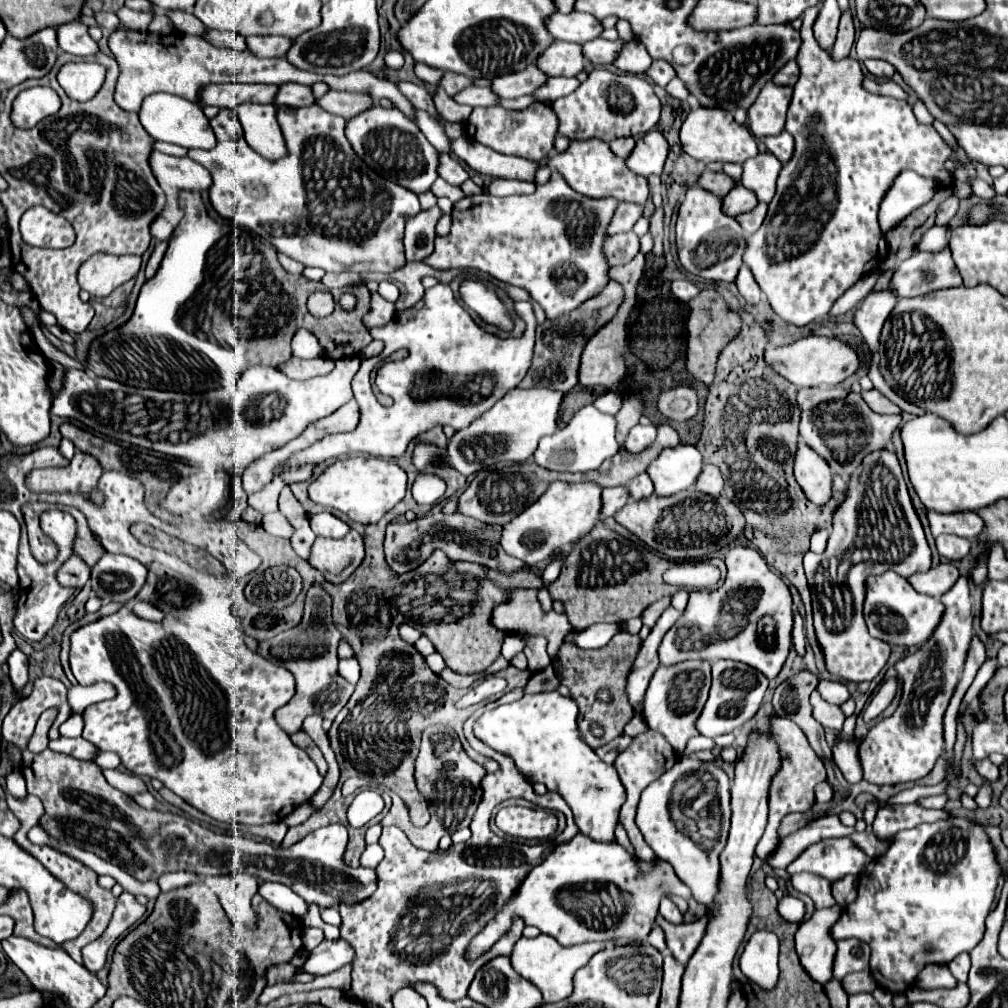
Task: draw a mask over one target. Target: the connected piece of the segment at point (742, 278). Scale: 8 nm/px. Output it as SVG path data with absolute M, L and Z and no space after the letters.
M745 264L741 266L735 284L737 284L739 294L745 298L747 304L757 304L757 302L761 300L761 290L759 290L759 286L757 286L757 282L755 282L751 270L749 270Z

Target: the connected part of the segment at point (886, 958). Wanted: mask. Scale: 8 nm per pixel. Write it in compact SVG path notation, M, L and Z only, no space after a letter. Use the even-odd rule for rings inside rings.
M949 816L947 820L939 820L935 824L919 824L911 830L903 830L903 832L897 832L893 836L893 842L889 846L889 850L871 860L871 864L865 868L865 872L859 876L859 886L857 886L857 900L849 906L843 908L839 920L833 924L831 928L831 936L835 936L835 940L841 940L841 938L859 938L863 942L867 942L871 946L871 976L875 978L875 982L881 986L881 988L887 988L891 994L903 994L907 988L913 986L913 980L917 978L917 974L927 966L927 964L949 964L957 954L961 952L971 952L979 940L983 938L983 932L985 932L985 918L991 910L991 904L993 904L993 898L995 898L995 888L997 888L997 880L1001 878L1001 866L997 862L997 854L991 846L991 838L987 836L983 824L975 822L975 820L967 820L967 818L953 818Z

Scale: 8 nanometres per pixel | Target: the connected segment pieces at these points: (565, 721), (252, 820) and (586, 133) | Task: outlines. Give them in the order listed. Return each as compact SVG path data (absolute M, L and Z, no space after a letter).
M559 692L527 694L521 700L487 710L473 724L473 734L499 754L511 756L515 768L527 776L531 784L543 782L547 790L561 794L575 816L579 830L595 840L613 840L613 828L625 788L617 770L603 760L579 738L577 732L577 704L563 698Z
M123 606L119 612L115 612L111 616L105 616L105 618L99 618L97 622L85 624L85 626L81 626L79 630L75 630L71 634L69 662L71 662L71 670L73 670L73 674L75 674L75 678L79 680L81 686L87 686L87 684L93 684L93 682L113 682L113 686L117 690L117 696L113 700L105 700L105 702L93 704L93 706L89 706L83 712L85 726L83 726L83 734L81 736L87 742L91 742L93 746L97 746L99 750L109 750L109 752L119 754L123 766L129 772L133 772L135 776L147 776L147 778L161 780L165 788L169 788L171 792L181 796L187 804L195 806L197 810L201 810L203 814L211 816L213 820L229 822L234 827L238 824L261 826L261 824L281 822L297 806L301 806L303 802L309 802L313 798L313 794L323 784L323 778L317 772L315 762L307 756L305 750L297 748L291 742L289 734L283 732L277 726L275 718L273 718L275 710L285 706L293 698L293 694L295 694L295 678L291 676L291 672L287 672L287 668L271 664L263 656L251 652L245 646L245 642L241 642L241 638L229 638L229 636L219 636L219 634L213 634L213 632L207 632L207 630L195 630L195 628L191 628L191 626L179 622L179 620L171 620L171 618L163 618L161 622L149 622L149 620L143 620L143 618L135 616L133 610Z
M591 70L587 80L571 92L555 102L551 102L553 112L559 120L561 136L573 140L599 138L603 142L611 142L621 136L639 138L649 132L659 122L661 102L653 92L653 86L635 74L615 74L609 70Z

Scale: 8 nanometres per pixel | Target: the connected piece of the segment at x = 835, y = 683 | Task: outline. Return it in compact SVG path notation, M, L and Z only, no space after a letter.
M835 678L833 680L821 680L817 690L819 690L819 694L821 694L821 698L825 702L831 702L835 706L841 706L841 704L845 704L849 700L847 686L841 680L835 680Z

